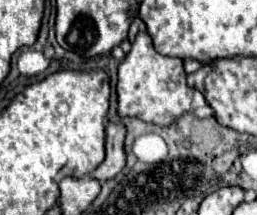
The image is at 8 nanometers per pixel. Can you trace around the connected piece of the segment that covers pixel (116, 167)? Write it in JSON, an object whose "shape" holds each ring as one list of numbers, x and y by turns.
{"shape":[[106,124,106,158,94,172,88,174,90,178,98,182,106,182,124,168,126,164,124,136,126,136,126,128,122,124]]}

